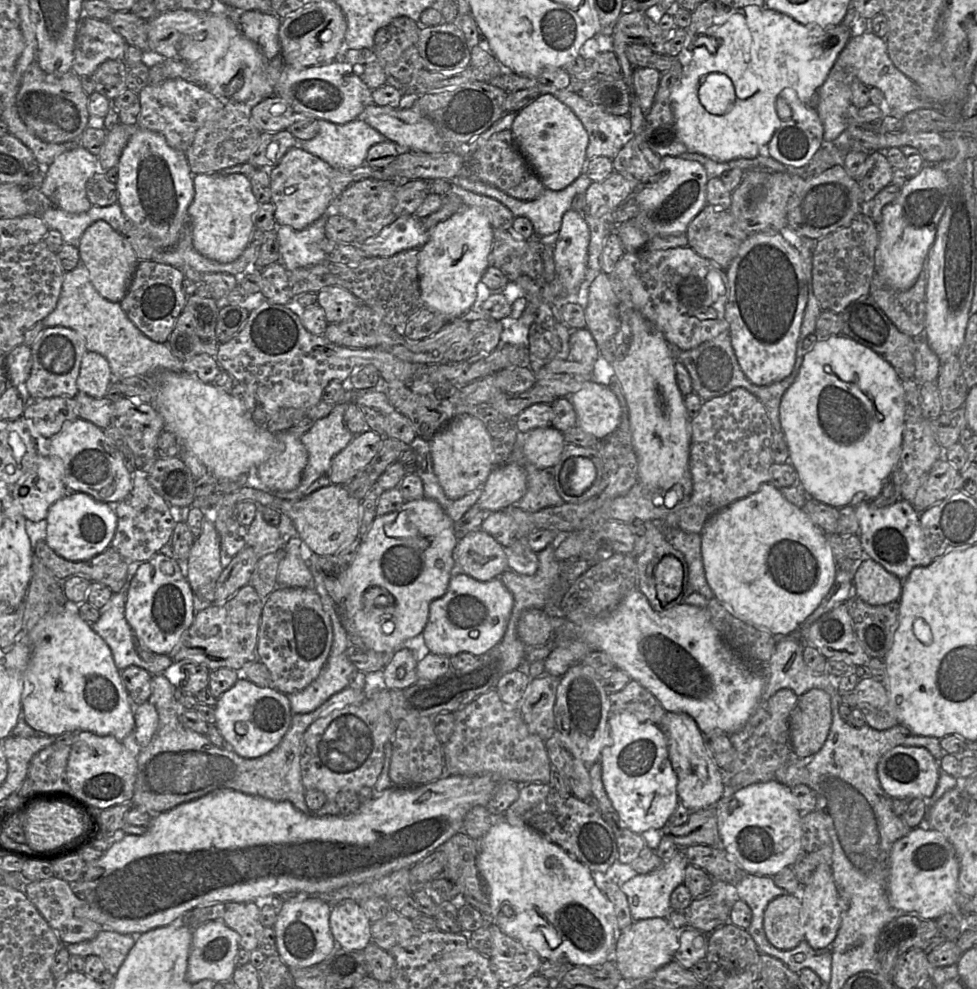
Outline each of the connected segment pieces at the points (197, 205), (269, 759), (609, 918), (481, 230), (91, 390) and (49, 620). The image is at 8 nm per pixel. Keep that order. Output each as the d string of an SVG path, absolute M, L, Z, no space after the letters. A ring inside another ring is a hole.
M210 172L193 176L194 198L188 207L194 248L219 263L237 259L249 245L259 203L252 192L250 179L241 173Z
M381 670L365 673L365 686L363 690L356 690L347 687L340 692L332 695L316 710L304 713L293 714L290 726L278 745L267 754L253 758L242 758L230 748L218 748L214 746L204 735L199 735L189 729L185 729L178 720L178 703L174 699L174 686L163 674L154 675L151 678L151 695L147 700L152 704L158 714L158 725L150 743L145 748L140 748L136 756L137 774L134 784L133 796L130 803L134 808L144 809L146 812L155 816L166 812L174 807L200 798L210 792L219 789L230 789L247 795L260 796L272 801L288 801L295 808L310 816L333 816L339 814L336 801L326 801L325 804L316 811L311 811L305 803L305 788L301 778L300 759L302 751L302 740L307 728L318 718L324 716L329 711L349 705L361 703L368 693L387 689L384 684Z
M496 819L478 841L476 867L489 894L490 922L511 939L532 949L542 960L567 962L571 966L596 966L613 957L620 933L614 907L596 886L589 868L560 846L524 824ZM503 905L512 908L512 916L502 915Z
M463 207L429 230L429 239L419 250L418 274L421 300L448 320L463 316L476 302L477 284L489 267L493 227L489 218L474 207Z
M87 351L82 358L77 378L77 388L93 398L103 398L113 375L108 361L96 352Z
M74 609L46 615L26 634L31 656L24 673L23 720L36 733L57 737L66 732L91 732L123 741L135 728L134 705L120 679L104 640Z

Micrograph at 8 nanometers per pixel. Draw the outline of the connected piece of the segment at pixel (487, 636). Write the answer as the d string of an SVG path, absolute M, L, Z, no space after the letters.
M455 566L446 593L430 603L429 617L422 632L430 653L448 657L461 652L481 656L502 640L514 599L500 578L476 580Z

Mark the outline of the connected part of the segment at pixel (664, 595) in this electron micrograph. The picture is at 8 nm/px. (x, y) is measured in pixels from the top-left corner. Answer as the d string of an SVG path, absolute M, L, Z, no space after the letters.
M664 556L654 569L657 597L661 602L676 599L682 589L683 568L674 556Z

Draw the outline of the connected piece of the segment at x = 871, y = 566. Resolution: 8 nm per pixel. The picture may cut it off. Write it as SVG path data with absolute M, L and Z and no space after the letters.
M871 558L857 563L853 585L854 593L860 599L878 606L900 599L903 580Z

